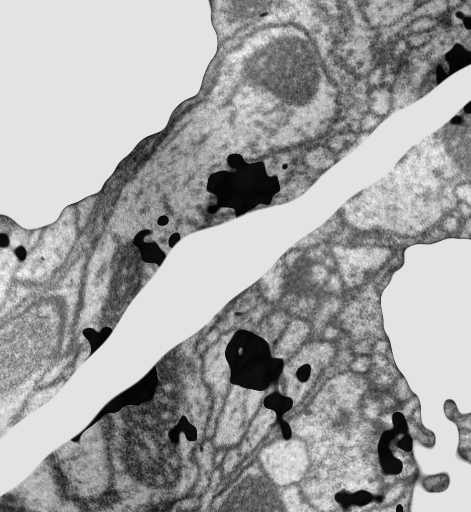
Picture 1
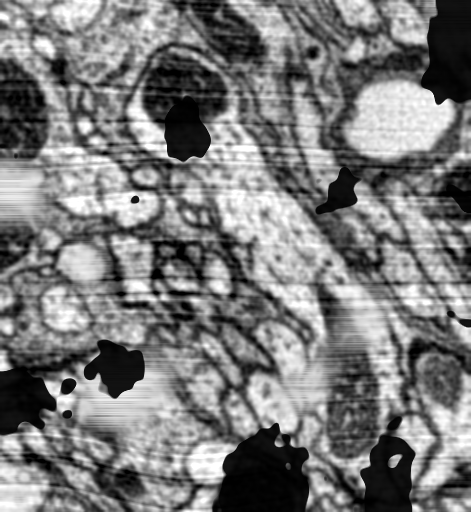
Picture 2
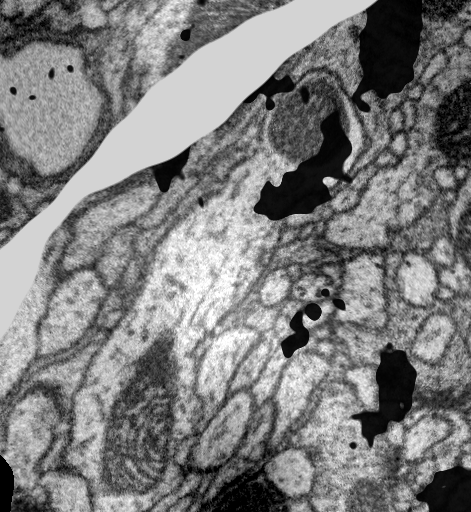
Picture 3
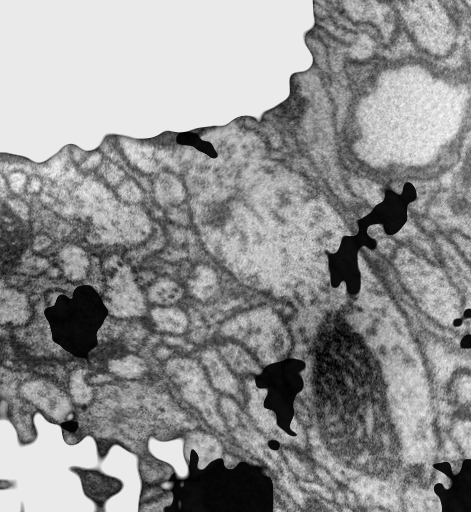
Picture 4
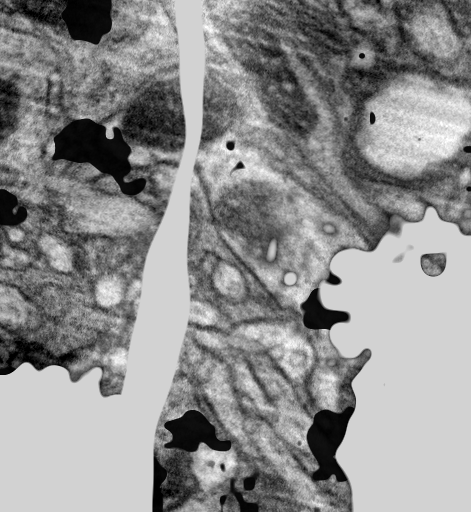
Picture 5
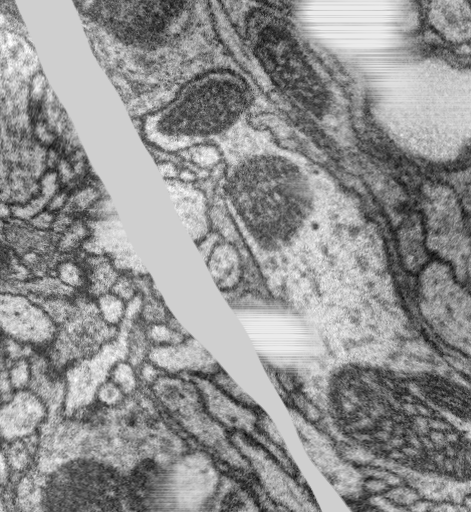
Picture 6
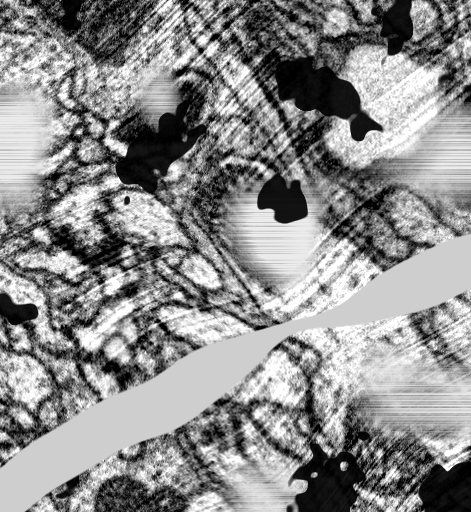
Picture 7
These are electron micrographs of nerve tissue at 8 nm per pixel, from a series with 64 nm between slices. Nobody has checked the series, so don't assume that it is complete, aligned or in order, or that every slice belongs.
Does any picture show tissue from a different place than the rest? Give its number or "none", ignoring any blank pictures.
none

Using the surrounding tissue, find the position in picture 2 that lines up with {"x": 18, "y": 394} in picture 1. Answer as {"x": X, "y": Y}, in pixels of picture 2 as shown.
{"x": 429, "y": 410}

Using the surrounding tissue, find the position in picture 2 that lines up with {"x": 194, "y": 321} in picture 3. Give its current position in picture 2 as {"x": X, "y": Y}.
{"x": 309, "y": 306}

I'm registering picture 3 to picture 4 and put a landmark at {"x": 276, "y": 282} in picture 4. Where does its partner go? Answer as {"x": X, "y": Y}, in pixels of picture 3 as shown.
{"x": 211, "y": 317}

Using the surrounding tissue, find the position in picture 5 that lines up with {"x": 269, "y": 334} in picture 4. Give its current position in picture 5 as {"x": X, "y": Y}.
{"x": 294, "y": 347}

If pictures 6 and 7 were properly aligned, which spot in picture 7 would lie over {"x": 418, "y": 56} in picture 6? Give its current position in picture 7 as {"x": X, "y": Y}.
{"x": 373, "y": 40}

